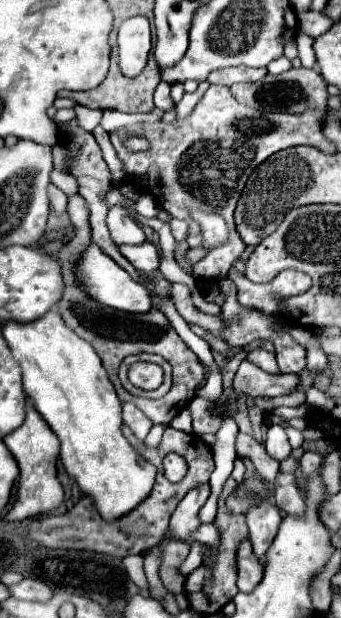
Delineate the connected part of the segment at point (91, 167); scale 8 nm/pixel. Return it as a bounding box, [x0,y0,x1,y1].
[58,119,142,283]

